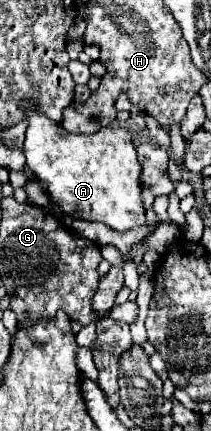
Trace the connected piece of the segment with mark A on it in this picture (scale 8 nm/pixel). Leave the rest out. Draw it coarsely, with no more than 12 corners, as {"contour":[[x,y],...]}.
{"contour":[[23,101],[27,167],[53,203],[145,223],[129,131],[69,133]]}

